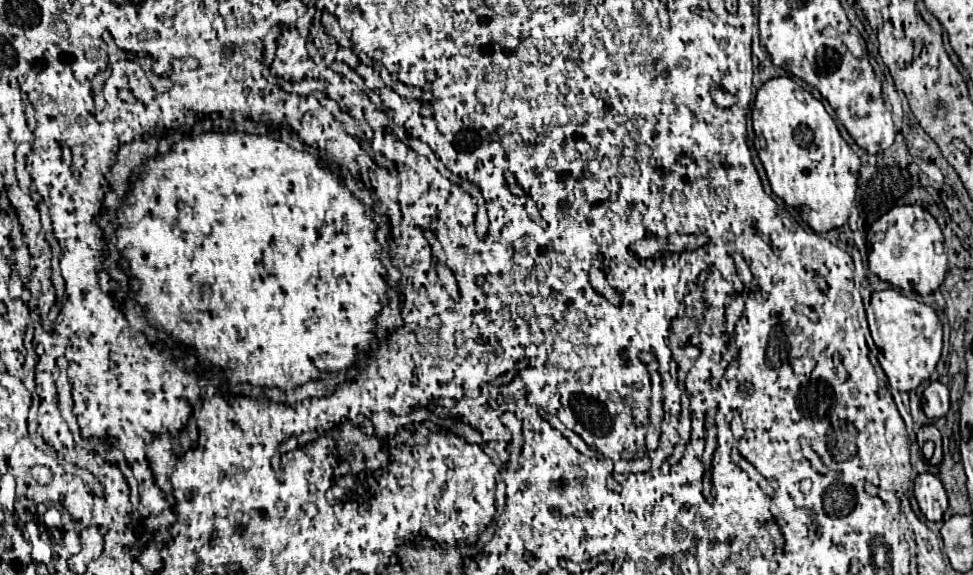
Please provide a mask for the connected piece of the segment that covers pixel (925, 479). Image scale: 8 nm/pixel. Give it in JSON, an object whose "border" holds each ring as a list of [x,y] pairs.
{"border":[[[918,474],[916,482],[914,482],[914,496],[918,500],[918,506],[922,510],[922,514],[930,520],[930,522],[940,522],[944,512],[948,510],[948,498],[946,498],[946,490],[942,486],[942,482],[930,474]]]}

